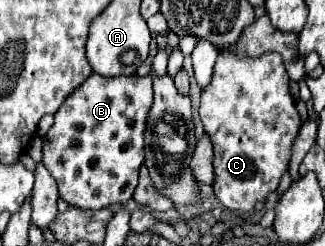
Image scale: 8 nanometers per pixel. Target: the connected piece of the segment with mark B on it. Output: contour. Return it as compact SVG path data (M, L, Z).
M92 74L64 100L46 134L42 158L64 202L82 210L100 210L132 198L144 162L144 128L150 106L152 80L148 76L104 78Z

